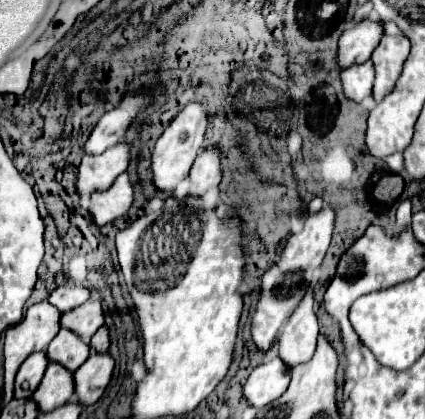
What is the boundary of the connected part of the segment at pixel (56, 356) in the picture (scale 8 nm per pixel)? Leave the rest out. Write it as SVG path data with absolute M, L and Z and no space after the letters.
M62 327L60 333L50 341L46 353L50 361L62 363L70 371L76 371L90 357L90 343L82 341L76 333Z

